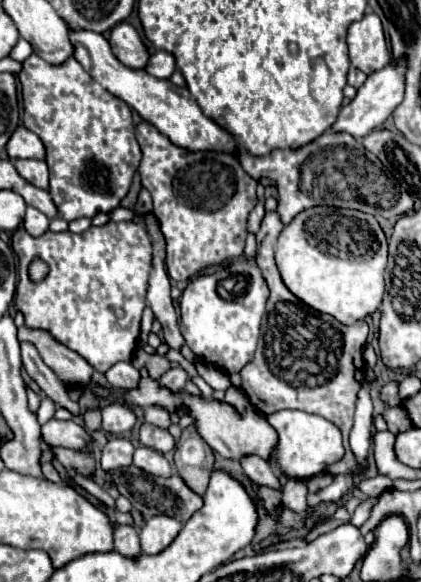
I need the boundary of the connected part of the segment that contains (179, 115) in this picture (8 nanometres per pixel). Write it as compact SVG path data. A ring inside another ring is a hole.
M70 29L68 33L70 33L70 43L74 45L74 57L92 75L92 79L98 81L102 87L106 87L112 95L126 101L132 109L136 109L144 121L158 127L158 131L162 131L174 145L186 147L188 151L206 151L206 149L228 151L228 153L238 151L234 137L202 113L202 109L192 99L186 87L176 87L168 79L156 79L148 75L144 69L130 69L122 65L110 51L110 45L104 39L104 35L100 33L86 29L78 31Z

